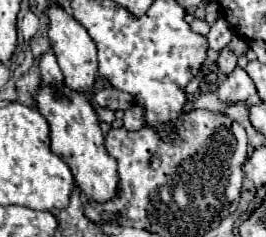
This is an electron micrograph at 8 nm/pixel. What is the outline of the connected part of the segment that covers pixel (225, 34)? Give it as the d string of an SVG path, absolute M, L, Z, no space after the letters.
M219 16L219 18L213 22L213 26L211 26L209 34L207 34L209 48L213 48L213 50L223 50L225 44L233 38L233 34L235 34L233 28L225 22L223 16Z

